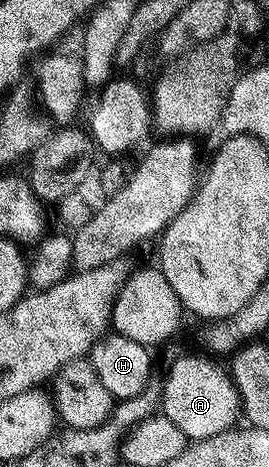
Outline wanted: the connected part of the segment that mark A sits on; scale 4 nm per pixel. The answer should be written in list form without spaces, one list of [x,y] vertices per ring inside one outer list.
[[[204,357],[180,359],[173,365],[164,387],[162,413],[193,442],[204,440],[237,424],[236,416],[239,418],[242,413],[240,392],[227,368],[219,369],[214,362]]]

